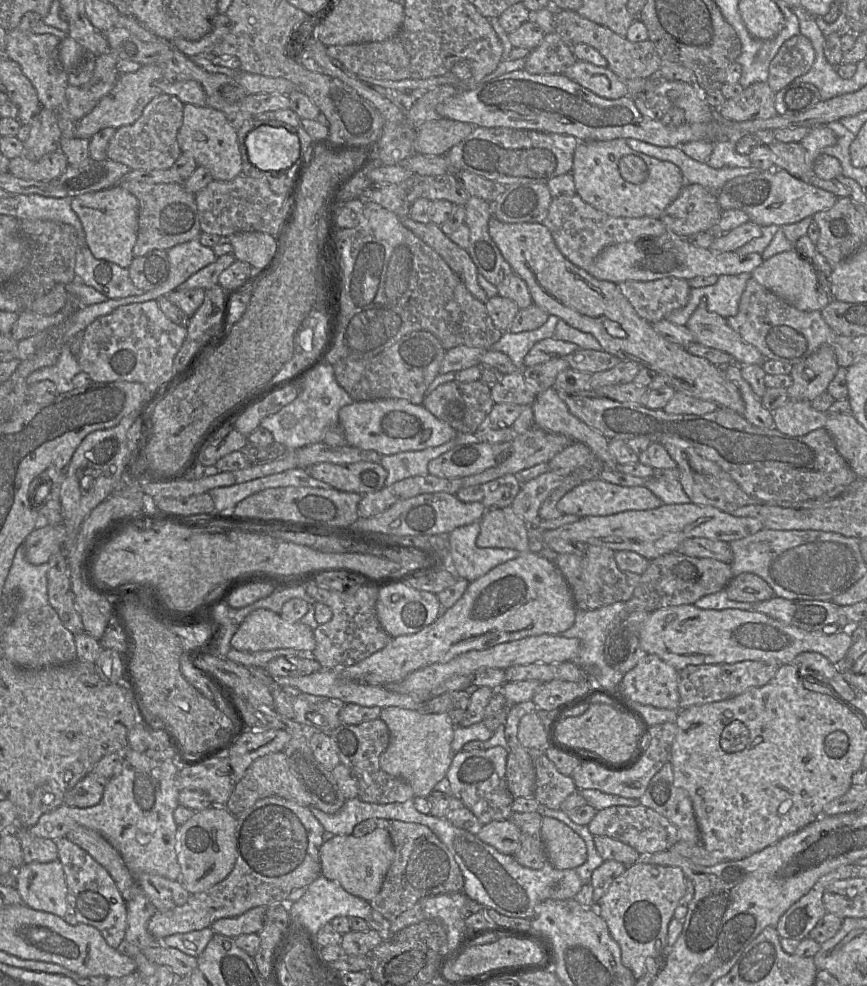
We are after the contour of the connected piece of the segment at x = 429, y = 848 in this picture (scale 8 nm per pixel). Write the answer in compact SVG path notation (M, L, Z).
M373 818L357 824L352 835L363 837L378 828L389 832L394 846L394 859L381 890L369 902L370 906L384 918L393 921L425 897L463 892L464 877L459 865L447 846L431 829L417 823Z

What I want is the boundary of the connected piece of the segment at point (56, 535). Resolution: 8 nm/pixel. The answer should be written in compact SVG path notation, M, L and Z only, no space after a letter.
M64 524L34 529L24 542L27 561L33 565L48 563L52 554L62 548L65 534Z

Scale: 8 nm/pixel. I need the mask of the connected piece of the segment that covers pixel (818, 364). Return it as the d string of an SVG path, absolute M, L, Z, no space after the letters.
M820 346L804 361L793 365L790 373L793 383L787 388L789 400L812 401L827 391L838 369L833 348Z

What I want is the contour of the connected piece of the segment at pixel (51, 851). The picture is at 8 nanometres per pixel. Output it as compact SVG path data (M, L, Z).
M16 826L12 830L19 838L24 863L48 863L58 860L58 849L54 840L36 837L28 829Z

